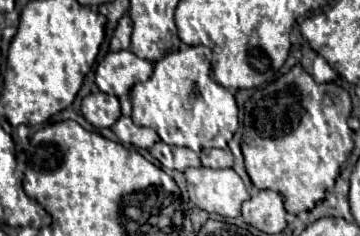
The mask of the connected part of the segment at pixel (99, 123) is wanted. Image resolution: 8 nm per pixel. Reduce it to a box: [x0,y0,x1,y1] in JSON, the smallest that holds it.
[81,92,121,128]

